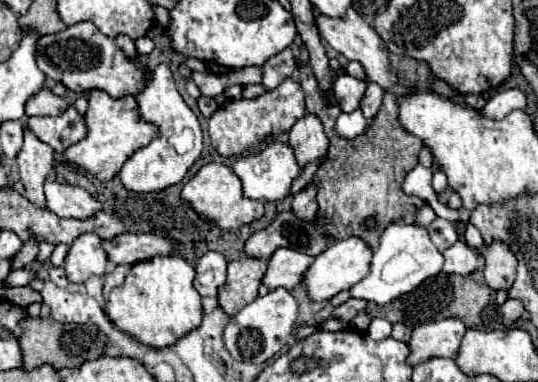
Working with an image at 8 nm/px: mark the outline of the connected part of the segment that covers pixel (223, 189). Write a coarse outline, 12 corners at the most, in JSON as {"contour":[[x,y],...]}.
{"contour":[[209,163],[181,197],[219,227],[261,219],[263,201],[247,199],[239,177]]}

